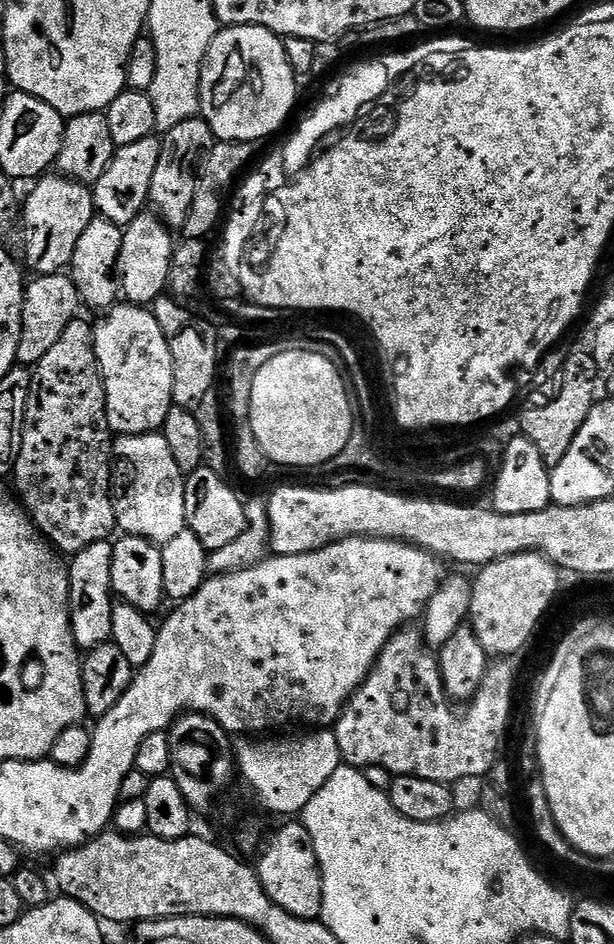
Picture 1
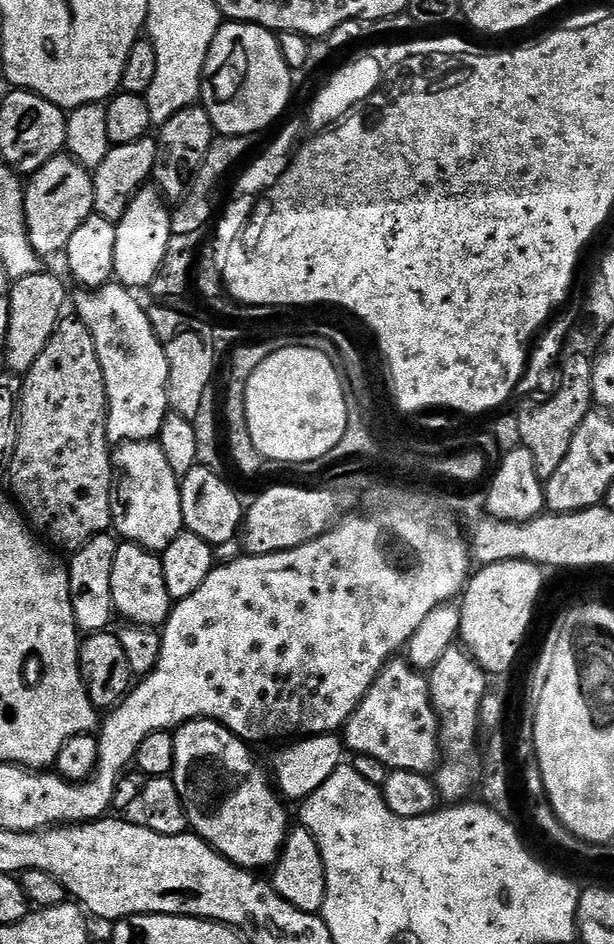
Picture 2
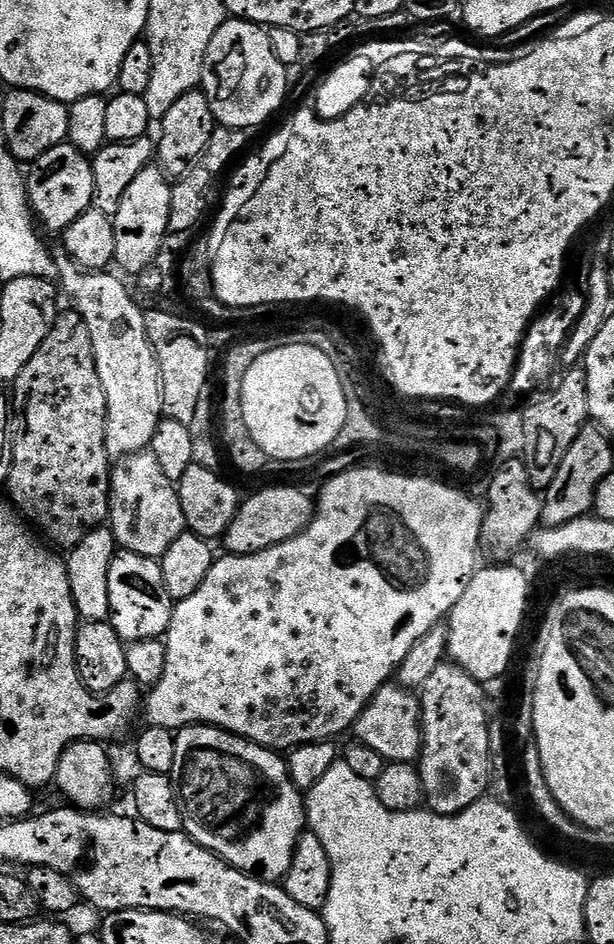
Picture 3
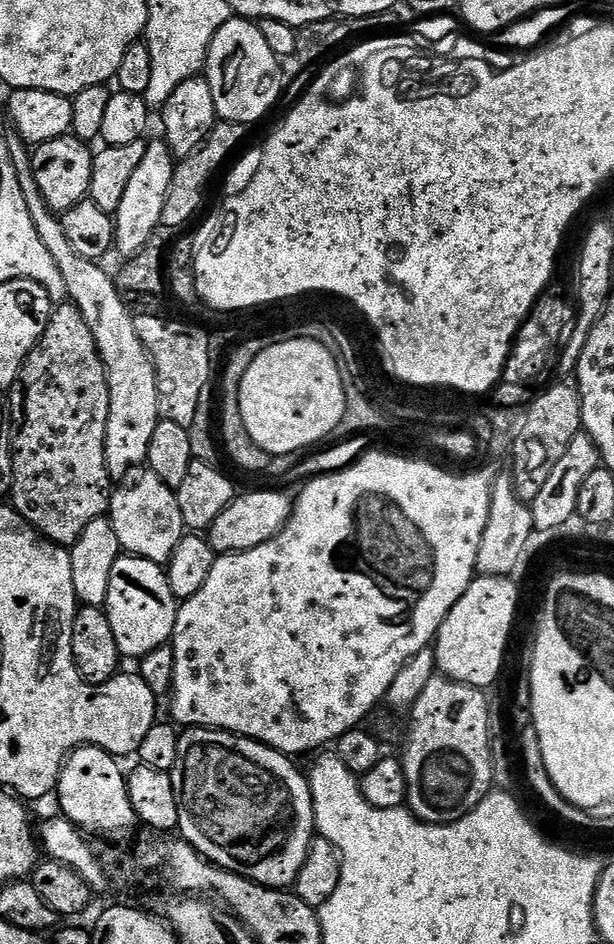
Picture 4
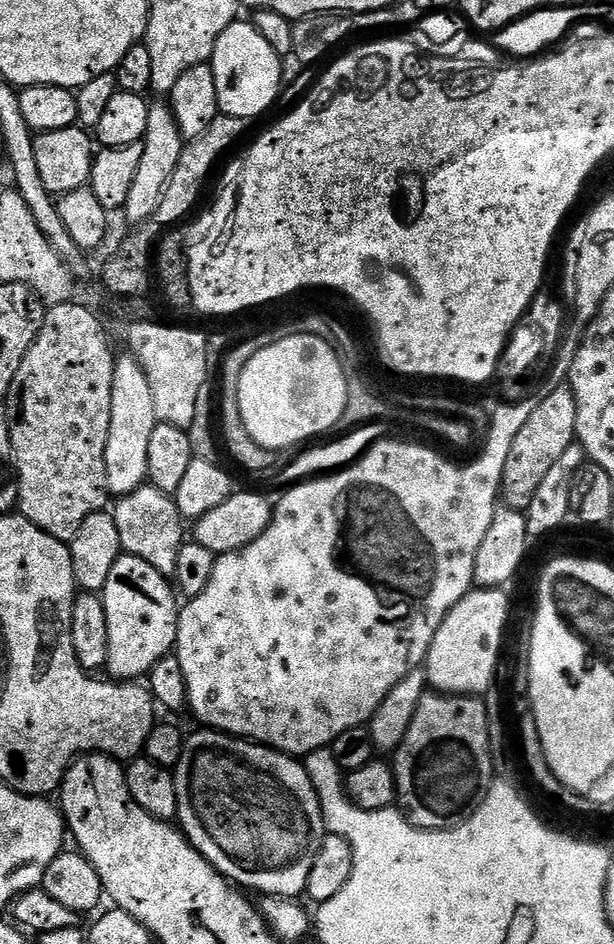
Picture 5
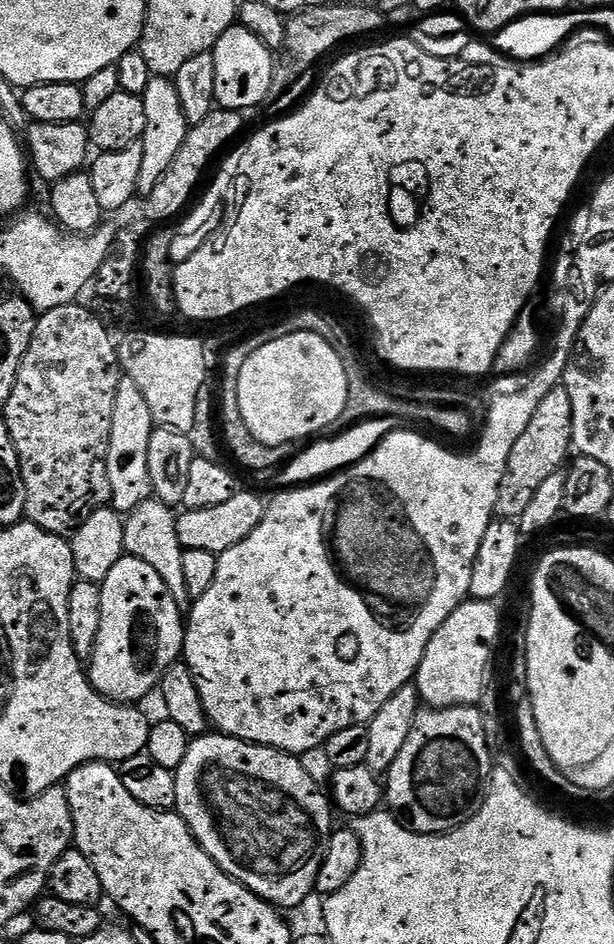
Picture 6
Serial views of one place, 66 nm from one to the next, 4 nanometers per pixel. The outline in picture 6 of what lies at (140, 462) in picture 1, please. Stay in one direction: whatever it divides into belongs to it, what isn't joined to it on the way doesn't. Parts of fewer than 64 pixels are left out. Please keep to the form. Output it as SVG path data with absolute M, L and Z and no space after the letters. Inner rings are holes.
M155 498L142 502L124 516L124 551L127 555L136 556L142 562L147 562L166 582L166 590L174 598L181 610L187 609L190 597L186 590L186 577L182 567L184 547L178 542L177 513L169 505Z

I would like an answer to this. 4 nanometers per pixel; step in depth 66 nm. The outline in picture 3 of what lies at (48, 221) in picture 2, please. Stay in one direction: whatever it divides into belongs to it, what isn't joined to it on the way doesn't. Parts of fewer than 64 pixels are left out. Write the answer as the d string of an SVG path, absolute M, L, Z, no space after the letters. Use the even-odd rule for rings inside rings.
M70 143L59 144L31 165L28 182L28 201L32 203L33 217L50 231L63 234L85 210L94 204L94 170L85 153ZM32 168L32 172L31 172ZM44 223L44 224L43 224Z

